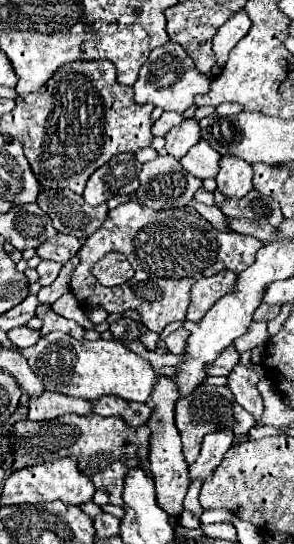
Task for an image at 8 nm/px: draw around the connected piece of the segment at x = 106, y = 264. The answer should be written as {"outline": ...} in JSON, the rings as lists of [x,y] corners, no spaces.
{"outline":[[[108,254],[100,262],[96,262],[92,274],[104,286],[120,286],[134,276],[132,266],[126,262],[124,254]]]}

